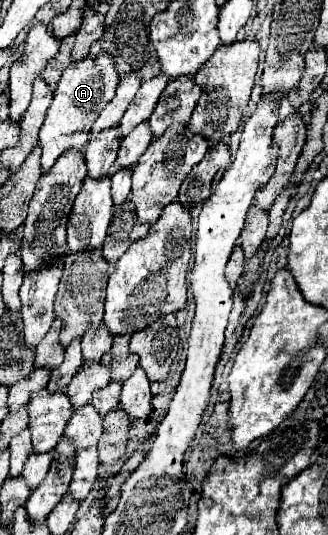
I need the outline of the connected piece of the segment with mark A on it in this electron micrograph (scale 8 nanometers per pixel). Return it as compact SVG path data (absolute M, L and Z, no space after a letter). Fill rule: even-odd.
M100 55L96 59L90 59L90 57L82 59L78 63L72 63L62 73L60 83L54 91L54 99L48 107L46 121L38 133L38 145L42 149L40 165L44 173L52 169L52 165L64 151L72 151L72 149L80 151L86 145L88 131L98 119L100 111L112 101L116 85L118 85L118 75L114 67L114 59L110 55Z

